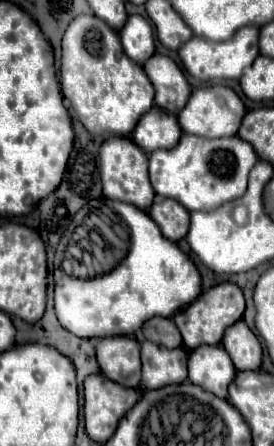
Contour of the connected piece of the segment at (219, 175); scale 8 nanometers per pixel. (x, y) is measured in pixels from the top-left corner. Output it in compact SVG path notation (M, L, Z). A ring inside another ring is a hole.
M183 133L177 147L153 151L149 155L151 185L157 195L177 199L187 211L213 211L223 203L235 201L247 191L247 177L257 163L257 155L249 143L235 137L205 139Z

